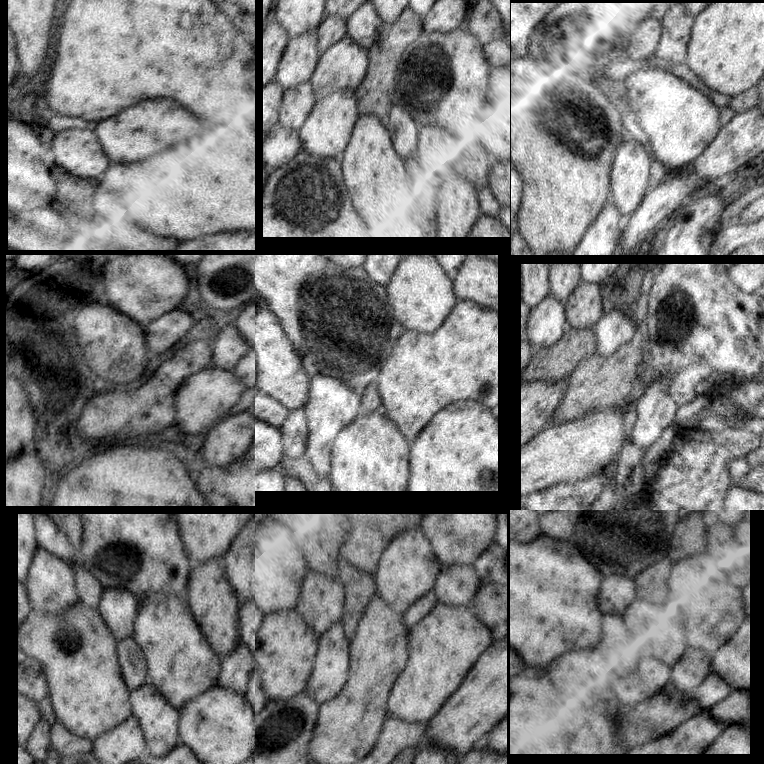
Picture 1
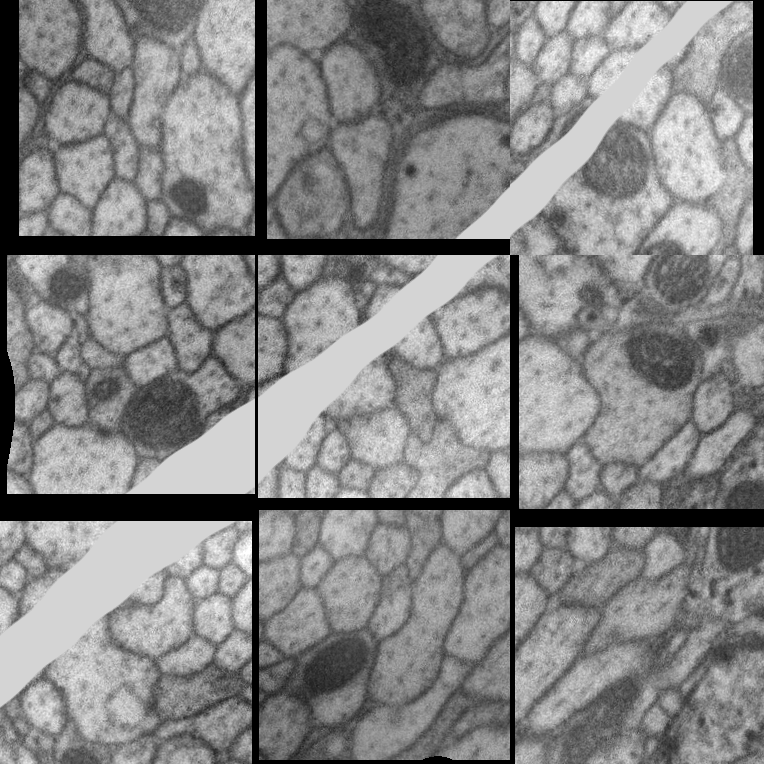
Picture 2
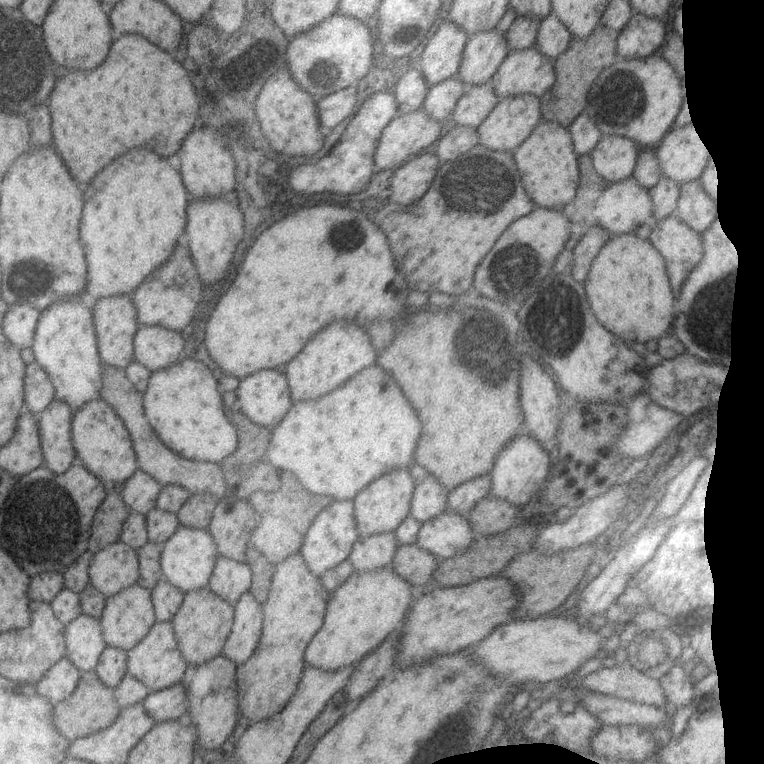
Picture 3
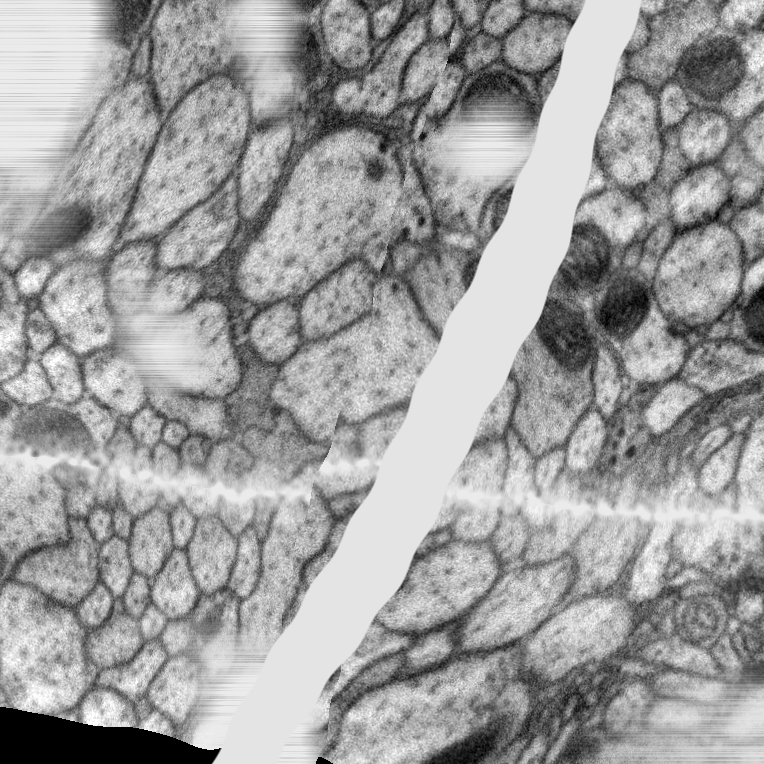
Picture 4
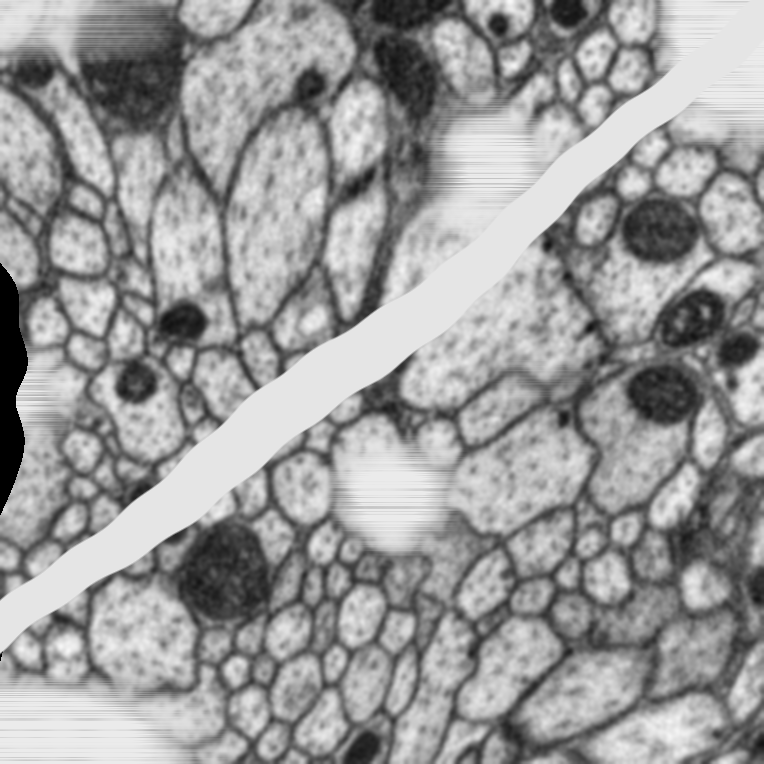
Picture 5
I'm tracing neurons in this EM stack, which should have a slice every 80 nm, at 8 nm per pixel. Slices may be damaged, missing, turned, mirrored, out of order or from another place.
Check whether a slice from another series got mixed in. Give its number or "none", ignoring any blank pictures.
none

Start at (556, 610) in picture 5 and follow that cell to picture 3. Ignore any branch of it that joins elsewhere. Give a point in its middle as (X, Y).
(413, 564)

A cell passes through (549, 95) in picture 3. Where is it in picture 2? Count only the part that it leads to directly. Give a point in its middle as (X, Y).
(698, 75)

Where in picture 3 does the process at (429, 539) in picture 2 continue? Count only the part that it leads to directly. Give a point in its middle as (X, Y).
(262, 572)

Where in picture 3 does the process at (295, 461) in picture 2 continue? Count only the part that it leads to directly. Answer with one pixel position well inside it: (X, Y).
(139, 493)

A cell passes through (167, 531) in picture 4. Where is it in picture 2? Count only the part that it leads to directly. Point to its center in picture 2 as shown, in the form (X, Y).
(270, 586)

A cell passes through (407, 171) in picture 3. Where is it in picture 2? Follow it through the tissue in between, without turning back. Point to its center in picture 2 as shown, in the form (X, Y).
(529, 131)

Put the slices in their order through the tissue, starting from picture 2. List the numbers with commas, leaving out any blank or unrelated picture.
2, 1, 5, 4, 3

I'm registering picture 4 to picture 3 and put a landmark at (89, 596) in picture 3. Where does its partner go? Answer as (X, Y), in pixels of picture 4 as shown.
(121, 515)

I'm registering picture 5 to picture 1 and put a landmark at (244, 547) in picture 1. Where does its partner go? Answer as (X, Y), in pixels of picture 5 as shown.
(286, 319)

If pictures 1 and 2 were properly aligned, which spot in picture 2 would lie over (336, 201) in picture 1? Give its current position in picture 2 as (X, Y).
(643, 168)

